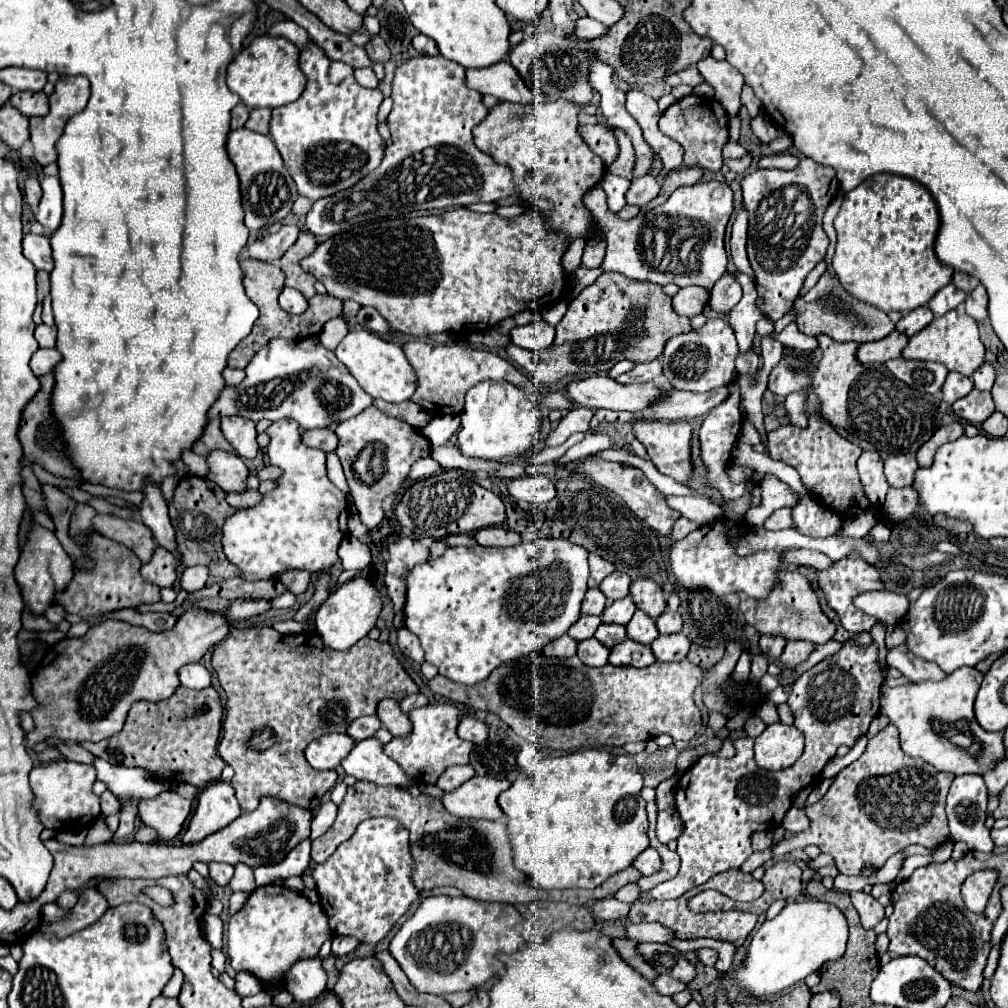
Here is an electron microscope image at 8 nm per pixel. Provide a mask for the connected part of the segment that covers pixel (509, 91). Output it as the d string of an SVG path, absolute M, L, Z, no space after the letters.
M499 62L485 70L467 70L467 82L481 94L491 94L501 102L513 104L545 104L549 98L543 92L531 92L517 70L509 62Z

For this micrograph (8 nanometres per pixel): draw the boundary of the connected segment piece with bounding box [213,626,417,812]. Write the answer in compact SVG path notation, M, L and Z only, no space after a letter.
M269 626L251 628L251 632L241 632L231 628L227 638L213 652L213 668L219 676L221 688L227 694L225 700L225 722L223 722L223 740L219 742L221 758L235 770L231 786L237 792L237 800L243 812L251 812L257 808L259 800L265 796L279 798L287 804L313 810L321 806L327 790L333 788L338 774L335 770L313 770L309 762L305 762L303 750L311 740L331 734L345 732L349 724L365 714L375 714L375 708L381 700L393 698L401 702L409 694L417 692L415 682L403 670L401 662L395 658L391 646L379 640L361 638L355 646L343 652L329 650L321 638L315 634L279 634Z

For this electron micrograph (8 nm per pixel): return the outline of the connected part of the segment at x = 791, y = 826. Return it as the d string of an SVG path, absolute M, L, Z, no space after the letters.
M793 808L793 810L789 810L789 812L785 814L781 826L783 826L787 832L797 834L797 832L803 832L803 830L809 828L809 818L807 818L807 814L805 814L803 810Z

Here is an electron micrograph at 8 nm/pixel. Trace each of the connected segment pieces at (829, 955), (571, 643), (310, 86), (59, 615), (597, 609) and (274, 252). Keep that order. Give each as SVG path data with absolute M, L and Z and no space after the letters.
M801 900L791 904L787 902L785 908L773 920L763 922L763 926L751 938L743 962L737 968L719 972L719 978L731 980L741 996L775 996L799 980L805 980L809 974L817 972L827 960L841 958L845 954L845 946L847 922L841 910L819 900Z
M563 634L561 638L555 638L543 648L543 654L549 658L571 658L577 654L577 642L569 638L569 634Z
M309 42L305 48L299 50L299 66L307 78L305 92L295 102L273 110L269 136L273 138L285 162L287 172L295 180L299 196L317 200L353 186L365 174L373 172L379 166L383 158L383 150L385 150L385 142L377 132L377 110L379 110L379 104L383 102L383 94L379 92L379 88L369 90L359 86L351 66L329 60L325 52L313 42Z
M53 604L53 606L45 612L45 618L47 618L49 622L53 622L53 624L59 624L61 620L65 620L65 616L67 616L65 608L63 608L63 606L57 606L57 604Z
M589 588L587 594L585 594L585 600L583 600L583 608L581 612L583 614L595 614L595 616L601 616L601 612L605 610L605 596L601 594L599 588Z
M283 226L277 234L257 238L247 248L247 258L261 260L261 262L277 262L287 252L287 248L295 244L299 232L301 230L297 226Z

